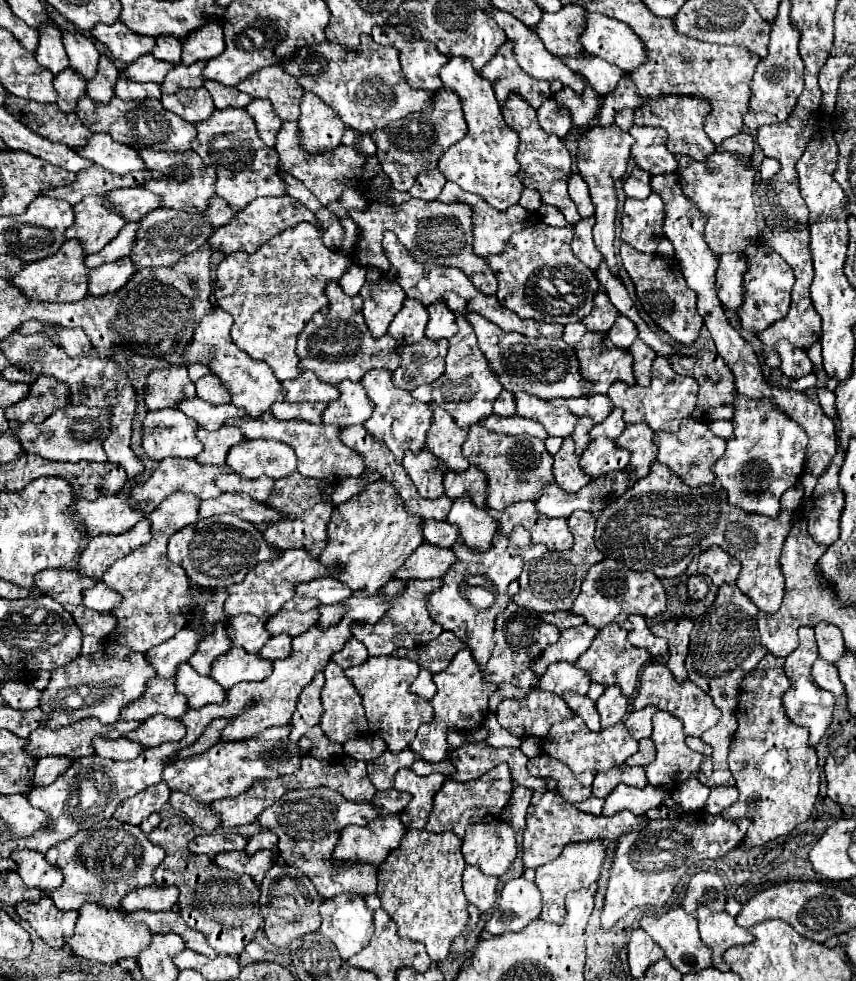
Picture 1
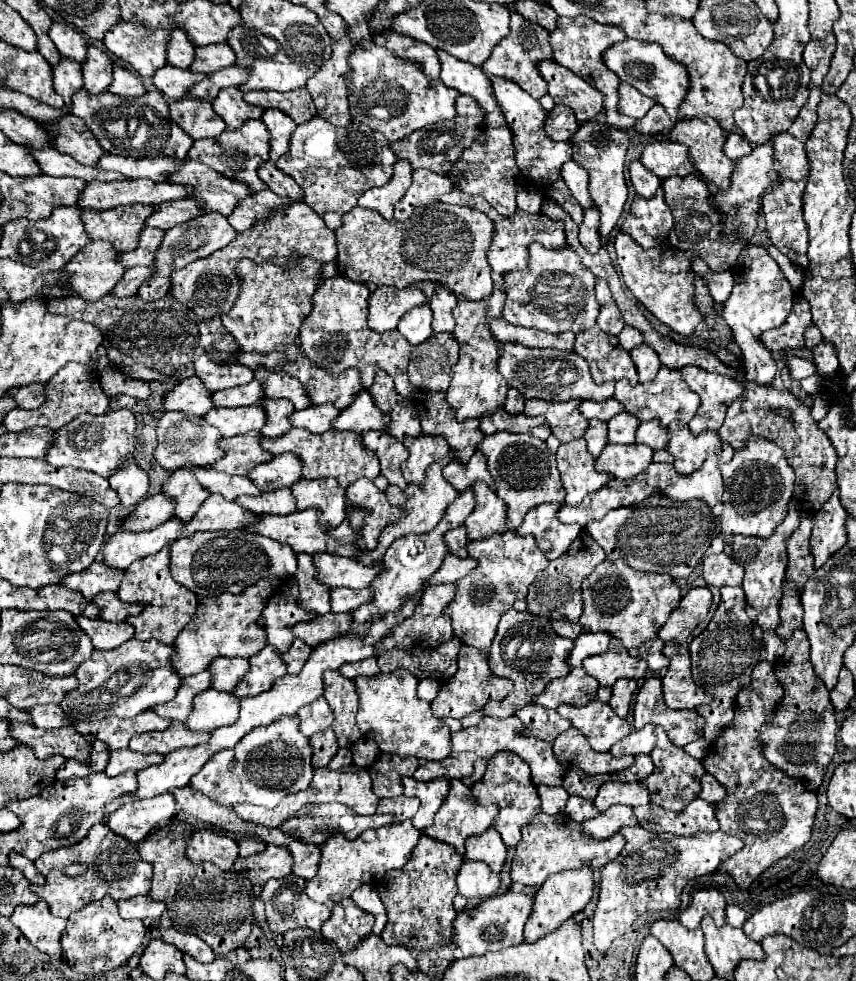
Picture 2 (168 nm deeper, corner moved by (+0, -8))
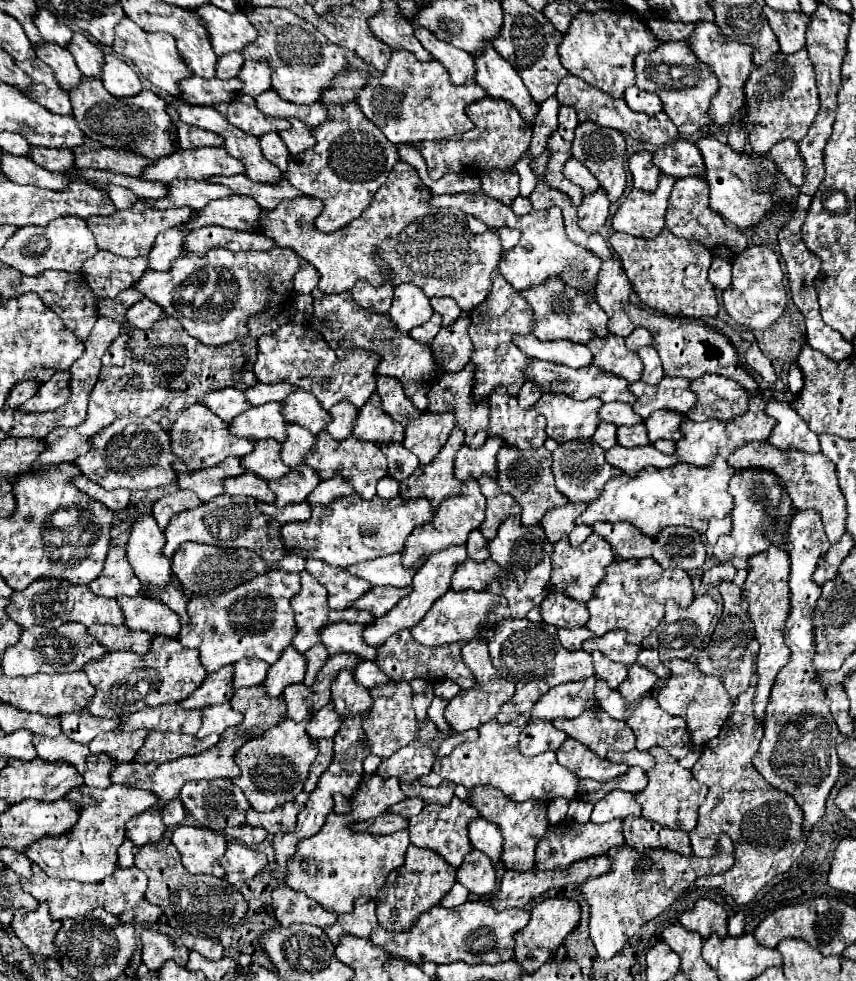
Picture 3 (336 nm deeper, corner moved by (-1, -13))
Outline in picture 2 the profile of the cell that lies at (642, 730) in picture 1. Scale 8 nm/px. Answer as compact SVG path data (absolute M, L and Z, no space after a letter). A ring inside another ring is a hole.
M646 724L642 730L632 730L624 740L620 740L618 744L614 744L614 748L610 748L610 752L614 756L638 756L638 754L650 754L656 742L656 734L654 734L654 726Z

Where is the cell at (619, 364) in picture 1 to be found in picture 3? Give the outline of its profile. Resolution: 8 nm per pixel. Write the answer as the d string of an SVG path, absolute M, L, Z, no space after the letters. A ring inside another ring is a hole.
M609 335L603 339L589 341L587 347L591 349L591 353L595 353L593 365L601 367L603 371L617 373L617 377L623 377L629 383L635 383L641 379L643 363L637 353L625 347L625 339Z

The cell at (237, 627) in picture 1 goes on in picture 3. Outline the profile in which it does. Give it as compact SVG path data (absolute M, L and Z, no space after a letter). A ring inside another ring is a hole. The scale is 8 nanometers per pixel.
M307 571L301 573L301 591L295 595L295 599L291 601L291 607L295 611L295 623L297 623L297 637L293 639L295 647L299 649L299 653L309 651L313 645L321 643L321 631L331 625L331 623L339 623L339 621L349 621L349 623L363 623L363 625L371 625L375 621L375 615L369 611L359 611L359 609L343 609L343 611L333 611L327 605L327 589L315 581Z

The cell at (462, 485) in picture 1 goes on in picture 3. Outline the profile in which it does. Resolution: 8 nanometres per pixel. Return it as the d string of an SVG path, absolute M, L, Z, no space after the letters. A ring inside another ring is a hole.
M487 437L485 445L479 449L471 449L463 445L455 455L455 475L459 481L467 481L471 477L479 479L483 473L497 473L497 453L505 445L499 437Z

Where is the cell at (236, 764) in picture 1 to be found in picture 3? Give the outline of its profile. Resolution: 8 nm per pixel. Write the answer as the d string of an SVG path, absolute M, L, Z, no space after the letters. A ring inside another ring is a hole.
M283 719L275 729L263 733L263 737L253 737L247 741L235 755L235 761L241 767L241 775L235 783L243 789L255 811L271 811L287 801L293 801L295 795L303 791L309 765L317 757L317 741L307 735L305 725L307 719L301 723Z

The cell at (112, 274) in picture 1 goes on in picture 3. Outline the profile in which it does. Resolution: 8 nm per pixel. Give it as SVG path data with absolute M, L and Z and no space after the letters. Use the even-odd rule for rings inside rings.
M211 249L205 255L185 253L173 261L169 271L147 271L135 289L143 291L151 301L155 301L169 317L175 317L193 337L207 345L225 345L239 337L249 335L247 319L259 315L265 309L275 309L293 295L293 273L299 269L299 257L291 249L271 249L271 251L247 251L231 253L229 249Z

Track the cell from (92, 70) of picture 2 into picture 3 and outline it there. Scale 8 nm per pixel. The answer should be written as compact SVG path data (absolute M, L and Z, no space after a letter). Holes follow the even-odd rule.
M73 33L67 49L75 57L75 63L83 75L99 77L99 67L103 65L103 51L93 41L89 41L83 33Z

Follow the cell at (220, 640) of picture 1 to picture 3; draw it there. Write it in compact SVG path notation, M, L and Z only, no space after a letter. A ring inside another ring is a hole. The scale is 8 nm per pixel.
M243 659L243 661L237 661L233 667L235 667L235 689L261 685L269 669L269 665L259 659Z

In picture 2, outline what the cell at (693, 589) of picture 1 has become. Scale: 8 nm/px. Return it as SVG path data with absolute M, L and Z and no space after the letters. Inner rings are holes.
M692 588L678 604L670 620L658 630L658 638L666 644L682 644L690 632L706 618L712 606L712 594L708 588Z

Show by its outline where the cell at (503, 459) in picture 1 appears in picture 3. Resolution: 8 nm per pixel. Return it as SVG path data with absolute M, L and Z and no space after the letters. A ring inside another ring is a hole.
M503 447L497 457L497 481L505 493L511 493L523 507L521 521L523 525L539 525L543 515L553 507L563 507L569 503L565 495L555 489L551 473L551 453L545 447L521 451L517 447Z

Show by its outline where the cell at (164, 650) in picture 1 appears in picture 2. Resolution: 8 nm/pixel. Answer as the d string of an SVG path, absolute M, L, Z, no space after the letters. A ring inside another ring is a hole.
M268 578L268 580L260 580L254 586L244 588L244 592L236 596L230 592L224 592L212 598L200 598L194 618L186 624L186 628L178 634L174 642L174 654L170 656L174 672L180 678L186 678L206 670L210 666L210 660L214 660L216 656L248 658L254 652L262 650L266 646L266 640L264 640L262 628L256 622L258 622L258 616L262 614L266 600L274 594L278 584L280 584L280 578Z

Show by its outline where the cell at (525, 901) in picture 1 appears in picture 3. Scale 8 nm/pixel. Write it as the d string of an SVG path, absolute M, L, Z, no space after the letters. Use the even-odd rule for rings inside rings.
M467 901L455 909L445 909L435 905L419 915L415 925L405 931L389 931L383 925L375 925L369 939L379 945L389 955L407 959L411 963L455 963L463 961L469 965L479 963L501 963L513 959L515 933L529 923L529 913L525 909L505 909L495 911L485 901Z

